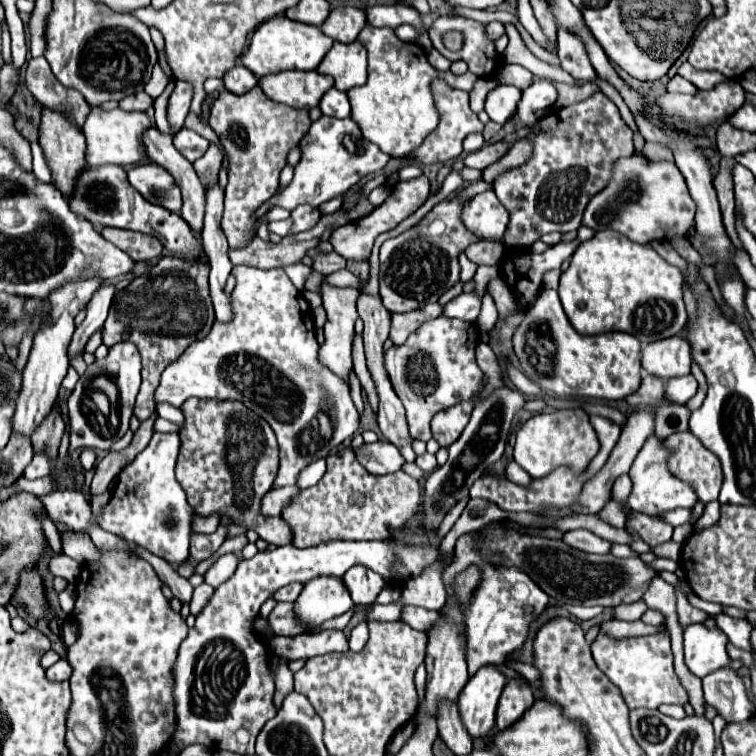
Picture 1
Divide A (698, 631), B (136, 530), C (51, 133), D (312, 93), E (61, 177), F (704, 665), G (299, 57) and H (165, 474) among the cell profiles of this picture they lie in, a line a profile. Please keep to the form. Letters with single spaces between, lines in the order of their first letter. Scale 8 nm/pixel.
A F
B H
C E
D
G

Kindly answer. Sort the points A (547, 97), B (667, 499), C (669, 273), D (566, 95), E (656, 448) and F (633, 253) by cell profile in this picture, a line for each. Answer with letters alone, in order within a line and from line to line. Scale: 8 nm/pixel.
A
B E
C F
D

